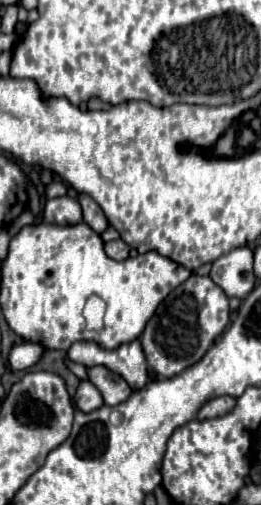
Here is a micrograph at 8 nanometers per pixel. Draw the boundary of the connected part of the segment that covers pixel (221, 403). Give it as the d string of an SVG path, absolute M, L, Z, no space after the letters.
M219 396L219 398L211 398L209 402L205 402L201 406L201 410L197 412L197 420L207 420L207 418L217 418L217 416L223 416L227 414L231 408L235 406L235 398L227 396Z

